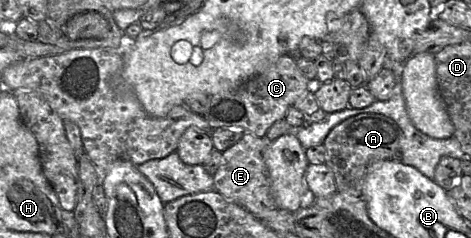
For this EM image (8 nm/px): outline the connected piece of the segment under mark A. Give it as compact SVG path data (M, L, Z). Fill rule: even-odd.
M363 113L337 124L326 136L325 164L333 172L336 192L362 198L362 188L369 168L380 161L401 161L400 143L402 130L390 117L382 114Z

